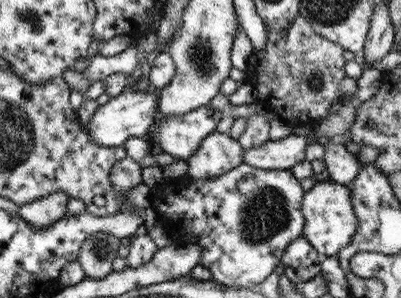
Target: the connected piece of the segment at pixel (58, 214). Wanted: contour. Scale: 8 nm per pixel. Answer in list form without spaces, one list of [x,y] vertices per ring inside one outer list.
[[[55,191],[50,195],[41,197],[31,203],[19,206],[19,216],[25,217],[27,223],[33,227],[47,227],[59,221],[67,213],[67,202],[70,198],[63,191]]]

